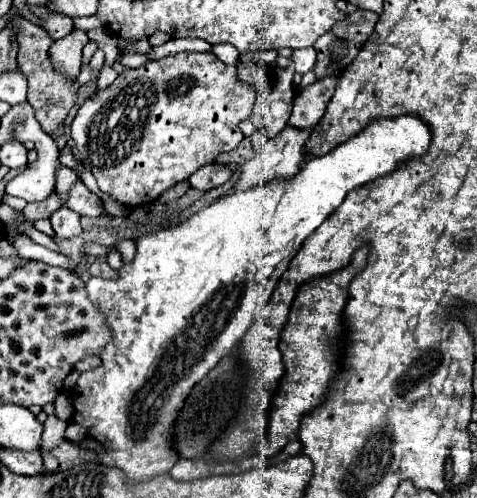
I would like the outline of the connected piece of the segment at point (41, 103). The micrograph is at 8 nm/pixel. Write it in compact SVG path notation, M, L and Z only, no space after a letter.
M21 16L13 18L11 24L15 24L19 28L19 36L17 36L19 52L17 52L16 61L27 78L27 101L35 110L35 117L39 120L41 128L49 136L55 136L63 128L63 122L65 122L69 110L75 106L79 88L77 88L75 80L67 80L61 72L57 72L53 68L53 62L49 58L49 48L55 40L49 36L49 32L45 28L35 26L35 24L31 24L29 20L25 20Z

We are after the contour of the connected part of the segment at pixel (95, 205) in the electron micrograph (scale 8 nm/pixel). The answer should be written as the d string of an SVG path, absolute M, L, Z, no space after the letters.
M77 180L69 188L67 208L75 210L81 216L99 216L99 214L103 214L103 202L101 202L101 198L97 194L93 194L81 180Z

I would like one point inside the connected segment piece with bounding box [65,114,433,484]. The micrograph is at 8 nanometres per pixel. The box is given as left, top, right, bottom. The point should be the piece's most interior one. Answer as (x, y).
(200, 282)

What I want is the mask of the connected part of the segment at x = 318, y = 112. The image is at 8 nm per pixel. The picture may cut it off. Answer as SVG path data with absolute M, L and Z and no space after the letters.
M333 74L305 86L295 96L289 124L291 126L315 126L323 118L327 110L327 102L331 100L335 92L335 86L337 86L337 76Z

